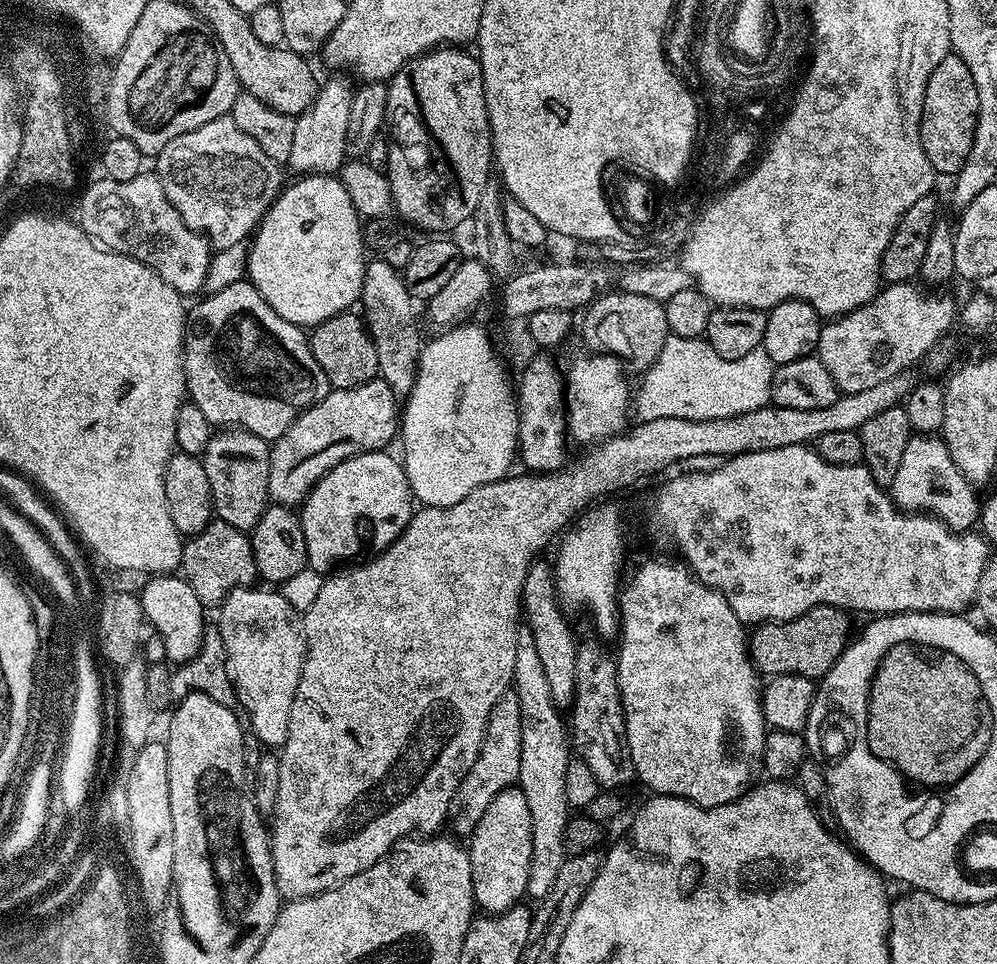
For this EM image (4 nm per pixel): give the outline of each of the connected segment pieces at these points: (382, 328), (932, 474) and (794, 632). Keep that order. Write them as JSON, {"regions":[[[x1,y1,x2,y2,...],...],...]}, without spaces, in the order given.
{"regions":[[[372,258,364,265,364,281,359,303,364,304,362,315,372,336,374,350,378,350,379,379,394,390,398,398,407,398,416,385,416,369,420,362,422,339,416,329,414,301,404,285,404,277,394,270,383,258]],[[914,434,906,442,906,450,902,453,902,463,894,474,894,482,890,486,890,495,897,508,903,512,919,512,935,516,954,532,970,532,977,527,980,519,981,497,976,496,977,489,966,478,962,478,962,470,954,466,954,458,950,458,950,450,946,450,946,442,936,434]],[[818,606,793,620,753,627,748,640,748,655,757,673,771,678,782,674,823,678,838,662,842,650,853,635,849,613,843,608]]]}

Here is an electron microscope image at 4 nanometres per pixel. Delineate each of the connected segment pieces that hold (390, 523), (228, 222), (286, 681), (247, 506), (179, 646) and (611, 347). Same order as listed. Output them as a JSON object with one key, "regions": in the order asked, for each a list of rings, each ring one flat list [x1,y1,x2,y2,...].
{"regions":[[[388,450,367,452,358,454,346,462,338,462,338,466,334,466,334,470,327,472,308,491,307,496,299,505,298,515,302,522,302,534,306,534,309,568,324,574,337,567,337,565,335,566,336,560,356,562,361,558,374,557,380,552,385,552,402,534,402,530,410,522,414,511,414,497,404,473,403,463,397,457,395,460,390,453,391,451]],[[231,115,214,118,214,122,206,122,206,126,190,130,190,134,178,134,178,138,163,148,155,160,154,175,162,182,162,190,166,190,166,198,170,198,174,210,182,214,182,222,186,222,190,230,205,236,216,250,245,243,282,191,281,165,266,158,266,154,258,150,258,142,234,126]],[[264,586,235,588,219,605,218,627,222,634,222,642,226,642,226,670,232,679,239,707,244,707,244,712,252,723,253,734,268,747,266,749,279,750,284,747,288,737,293,691,298,688,298,678,304,665,308,641,304,639,302,613,294,610,294,606,290,606,290,602,286,602,286,598,280,595,279,591,260,587]],[[240,429,219,431,207,444,203,454,206,478,209,479,213,511,235,529,250,532,268,506,269,443,257,435]],[[156,574,144,588,144,593,139,593,141,606,144,610,145,621,154,631,160,635,160,640,164,643,164,652,173,665,184,664,202,646,202,638,206,621,204,621,205,605,201,604,198,594,189,586,188,581,176,574]],[[608,290,588,304,582,314,584,340,592,347,589,349,602,356,616,357,636,374,647,372,658,354,662,354,662,342,670,335,663,303,654,298,642,298,642,294]]]}

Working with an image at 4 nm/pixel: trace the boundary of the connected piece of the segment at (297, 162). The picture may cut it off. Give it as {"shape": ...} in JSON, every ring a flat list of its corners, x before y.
{"shape":[[332,74,316,90,314,102,304,113,294,119,294,139,287,167,300,176,330,176,339,173,346,163,346,126,350,123,350,102,354,84,343,80,343,75]]}

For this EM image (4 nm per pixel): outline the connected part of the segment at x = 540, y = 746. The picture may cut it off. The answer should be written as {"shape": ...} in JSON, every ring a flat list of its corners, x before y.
{"shape":[[525,624,521,625,518,640,515,642,512,688,521,712,522,753,517,783,529,804,531,822,530,878,527,880,526,894,529,899,532,897,533,900,541,900,558,878,559,867,567,856,564,842,570,809,566,802,565,782,566,766,572,759,572,752,565,719,563,722,559,707,552,700,533,635]]}

